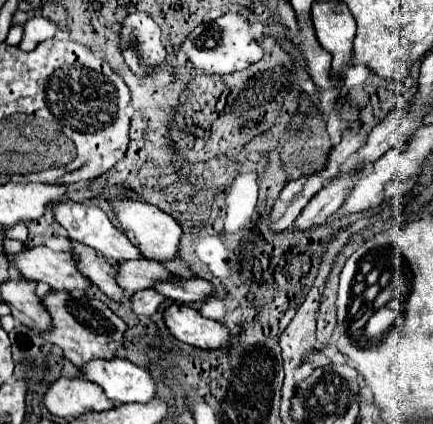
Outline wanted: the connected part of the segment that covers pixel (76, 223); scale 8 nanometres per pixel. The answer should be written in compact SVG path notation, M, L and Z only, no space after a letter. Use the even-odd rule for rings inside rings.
M60 201L60 203L54 203L52 205L52 213L54 213L54 219L68 231L68 237L74 239L74 241L80 241L96 251L100 251L104 257L108 257L112 263L118 263L118 261L128 261L128 259L140 259L140 251L130 243L130 239L120 231L116 229L108 215L98 209L96 205L90 205L90 203L76 203L76 201Z

